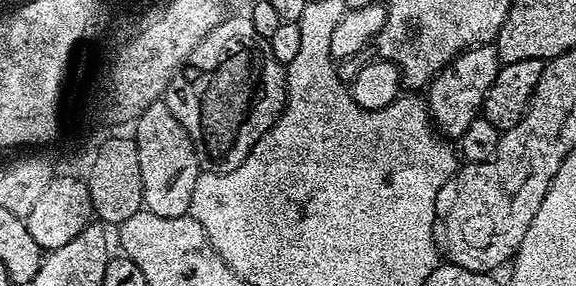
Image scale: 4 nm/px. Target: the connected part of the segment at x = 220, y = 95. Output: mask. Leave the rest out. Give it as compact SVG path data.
M225 16L214 31L210 31L194 47L183 69L173 77L162 98L170 107L174 119L186 127L196 148L201 170L210 173L234 171L250 155L254 143L274 127L274 123L284 114L288 104L288 79L285 66L274 59L271 40L254 31L251 16Z

